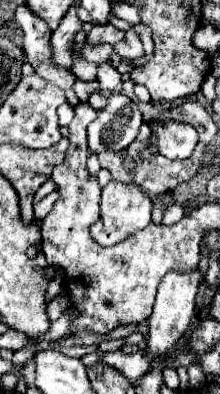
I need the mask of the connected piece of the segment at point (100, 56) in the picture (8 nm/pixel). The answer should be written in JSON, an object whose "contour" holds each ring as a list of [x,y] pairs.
{"contour":[[[85,42],[81,54],[83,54],[83,58],[87,62],[105,64],[111,58],[111,54],[113,54],[113,46],[111,44],[89,44],[89,42]]]}

